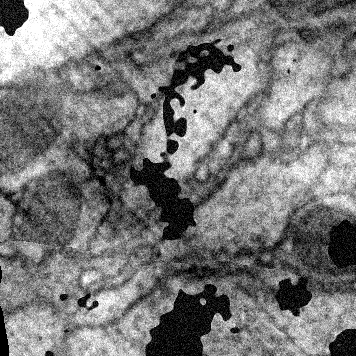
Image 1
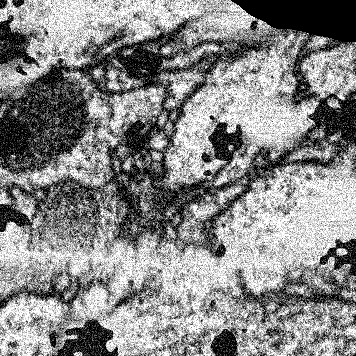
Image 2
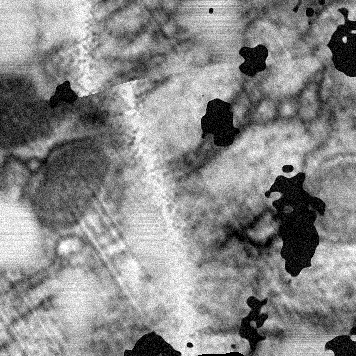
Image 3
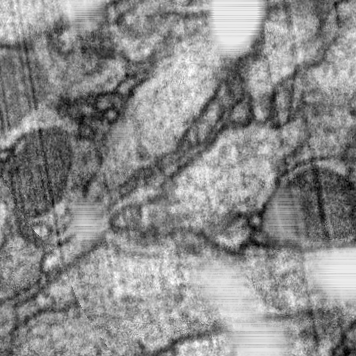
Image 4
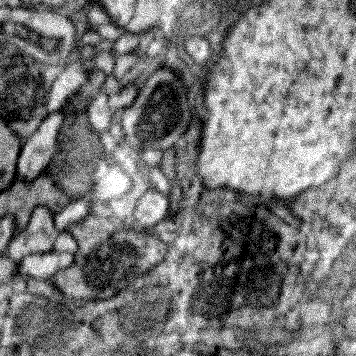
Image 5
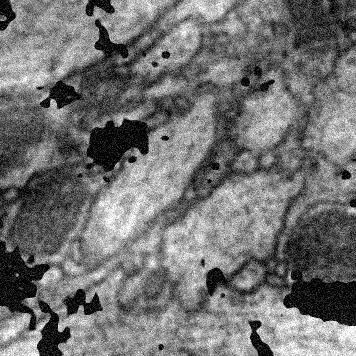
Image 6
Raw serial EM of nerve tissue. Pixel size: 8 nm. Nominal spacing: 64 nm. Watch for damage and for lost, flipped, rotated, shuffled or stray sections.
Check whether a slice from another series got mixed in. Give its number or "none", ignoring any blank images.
5

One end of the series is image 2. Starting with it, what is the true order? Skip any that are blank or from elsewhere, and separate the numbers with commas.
2, 1, 4, 3, 6

